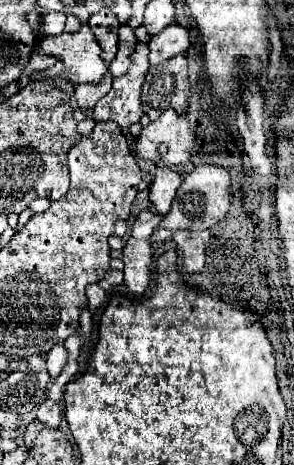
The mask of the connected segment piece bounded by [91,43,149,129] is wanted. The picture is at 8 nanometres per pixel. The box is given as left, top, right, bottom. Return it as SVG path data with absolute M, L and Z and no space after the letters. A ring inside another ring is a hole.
M137 43L133 57L133 63L129 71L117 79L113 79L111 91L97 101L93 107L93 119L95 121L115 121L121 129L131 127L137 123L143 115L141 105L141 85L149 69L149 47L145 43Z

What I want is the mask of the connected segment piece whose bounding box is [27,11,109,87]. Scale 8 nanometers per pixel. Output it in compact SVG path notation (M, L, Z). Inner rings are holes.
M29 11L27 13L29 25L33 25L35 35L37 35L37 53L41 55L53 55L59 63L63 63L65 71L63 71L63 79L67 83L81 85L81 83L101 83L109 71L109 65L105 63L105 59L101 57L101 45L97 43L95 35L91 35L91 27L89 25L79 25L79 29L75 33L67 33L63 31L61 35L45 35L43 33L43 13L39 11Z

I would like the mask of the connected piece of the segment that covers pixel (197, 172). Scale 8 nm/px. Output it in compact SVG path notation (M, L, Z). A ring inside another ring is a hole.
M199 165L189 175L185 175L181 187L177 189L177 195L173 199L171 211L161 219L159 227L165 229L193 229L203 231L213 227L217 221L221 221L227 215L229 209L229 173L223 167L217 165Z

